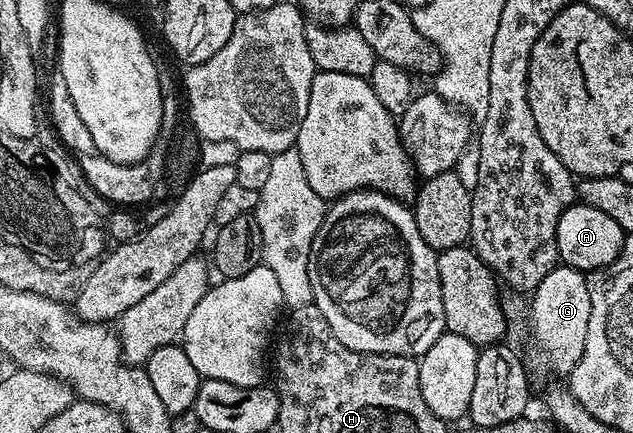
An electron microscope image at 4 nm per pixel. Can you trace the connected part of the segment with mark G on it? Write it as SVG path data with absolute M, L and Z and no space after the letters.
M557 264L553 270L546 272L542 284L538 284L538 288L531 291L530 298L532 298L532 330L536 333L537 344L544 349L554 373L561 376L571 374L578 360L582 360L582 348L586 348L586 328L590 328L590 288L585 271Z

